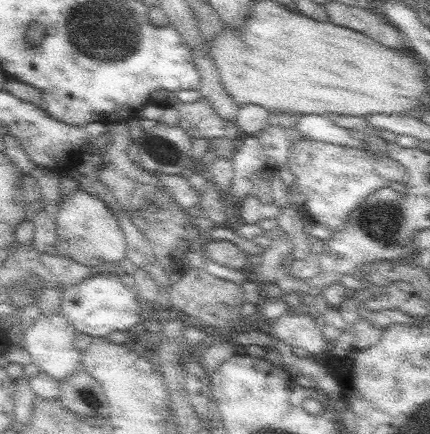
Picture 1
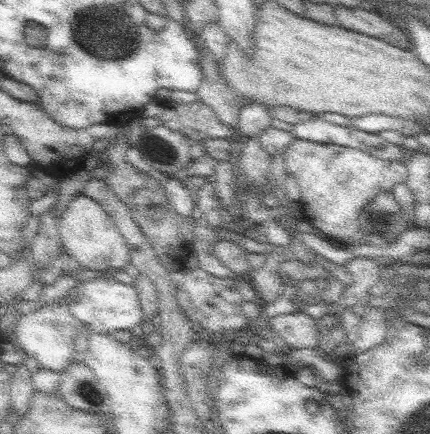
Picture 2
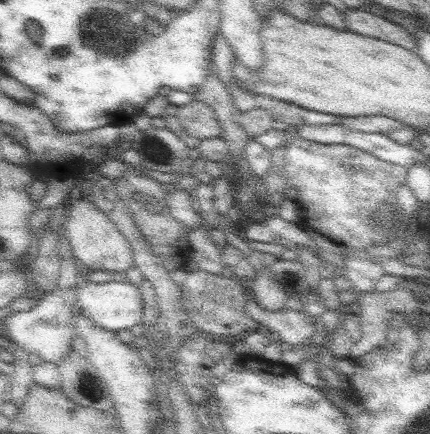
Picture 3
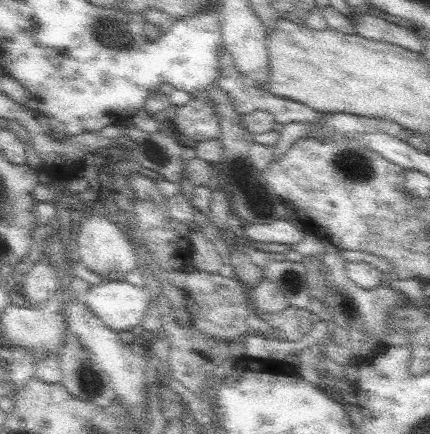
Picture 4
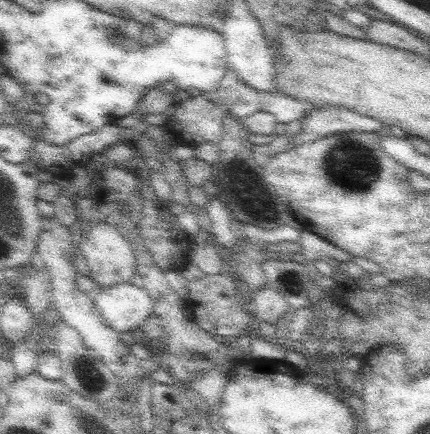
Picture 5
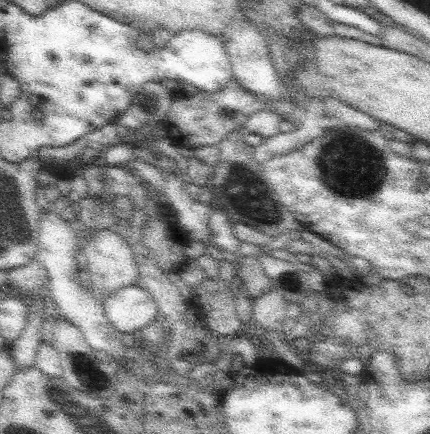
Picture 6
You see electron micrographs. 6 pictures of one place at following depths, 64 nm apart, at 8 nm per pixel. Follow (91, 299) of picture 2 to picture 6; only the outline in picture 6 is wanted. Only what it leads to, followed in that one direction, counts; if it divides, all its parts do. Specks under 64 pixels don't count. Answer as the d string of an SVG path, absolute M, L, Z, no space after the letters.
M127 286L111 294L105 302L101 302L109 322L121 334L133 334L153 324L159 310L153 296L141 286Z

